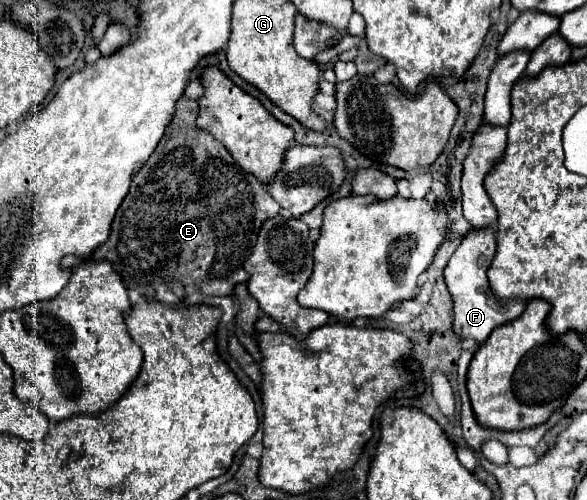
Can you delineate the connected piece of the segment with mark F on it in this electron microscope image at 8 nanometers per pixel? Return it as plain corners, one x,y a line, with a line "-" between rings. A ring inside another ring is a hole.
485,228
479,232
471,230
463,238
461,246
455,250
449,264
443,270
443,278
453,302
453,332
459,340
473,338
477,344
483,344
497,326
505,326
507,322
513,322
525,310
527,302
523,300
499,302
499,300
493,300
493,296
489,294
491,288
487,280
487,270
491,268
495,252
497,252
497,242
491,228

